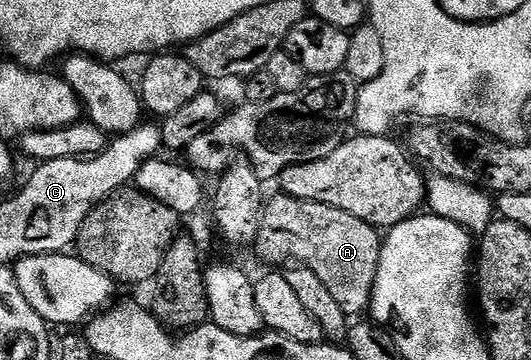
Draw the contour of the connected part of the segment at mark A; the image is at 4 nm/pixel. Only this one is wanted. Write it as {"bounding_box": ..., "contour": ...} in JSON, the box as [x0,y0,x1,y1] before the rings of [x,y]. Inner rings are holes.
{"bounding_box":[253,193,381,317],"contour":[[[275,193],[275,196],[266,200],[261,217],[261,229],[255,238],[253,251],[256,251],[267,265],[286,264],[294,261],[300,267],[313,269],[321,281],[325,281],[325,286],[329,288],[329,293],[345,309],[348,317],[359,317],[368,310],[373,297],[373,285],[377,281],[377,265],[379,264],[379,249],[381,246],[381,235],[374,227],[370,227],[361,217],[353,217],[353,213],[345,213],[345,209],[333,209],[333,205],[321,205],[313,201],[301,201],[297,197],[289,197],[282,193]]]}

